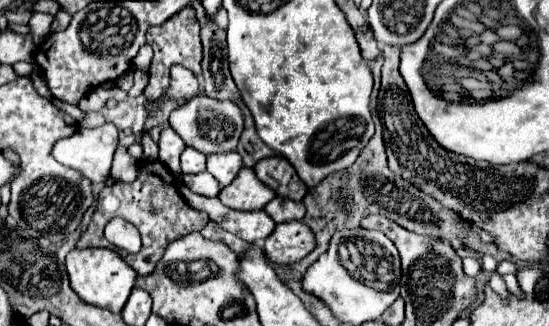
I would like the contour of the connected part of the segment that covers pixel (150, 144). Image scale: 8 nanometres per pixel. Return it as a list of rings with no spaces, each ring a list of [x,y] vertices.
[[[149,130],[143,132],[143,138],[141,138],[141,146],[143,146],[143,158],[145,160],[157,160],[157,144],[151,140],[151,134]]]

